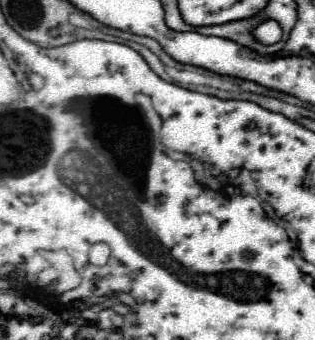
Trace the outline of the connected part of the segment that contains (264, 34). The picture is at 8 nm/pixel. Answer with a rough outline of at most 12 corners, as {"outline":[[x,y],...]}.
{"outline":[[273,19],[253,31],[255,39],[273,45],[281,39],[281,27]]}

